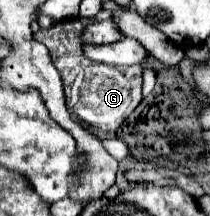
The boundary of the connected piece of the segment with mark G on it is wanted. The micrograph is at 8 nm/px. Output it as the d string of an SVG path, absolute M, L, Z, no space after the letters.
M69 18L55 22L51 28L39 28L33 36L41 44L47 46L55 68L61 74L63 86L65 86L65 98L67 98L67 110L81 122L99 128L103 132L113 132L117 130L127 116L139 106L142 96L142 65L135 64L131 66L107 66L101 62L91 62L83 54L83 34L85 26L79 18Z

